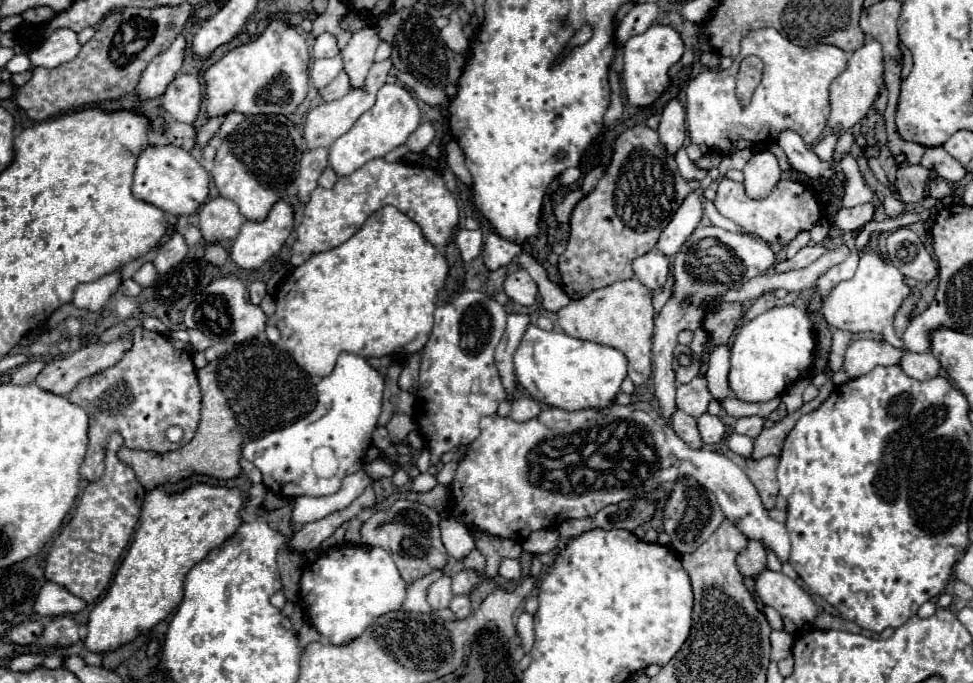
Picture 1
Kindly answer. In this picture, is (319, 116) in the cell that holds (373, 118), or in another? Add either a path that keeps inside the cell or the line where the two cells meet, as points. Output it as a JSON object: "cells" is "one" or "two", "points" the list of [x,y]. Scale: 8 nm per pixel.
{"cells":"two","points":[[332,144],[338,137],[348,133],[362,113],[372,108],[372,105],[376,102],[378,91]]}

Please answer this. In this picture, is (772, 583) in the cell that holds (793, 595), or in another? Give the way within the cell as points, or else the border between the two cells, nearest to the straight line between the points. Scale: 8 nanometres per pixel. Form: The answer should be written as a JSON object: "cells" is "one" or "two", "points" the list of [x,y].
{"cells":"one","points":[[781,596]]}

